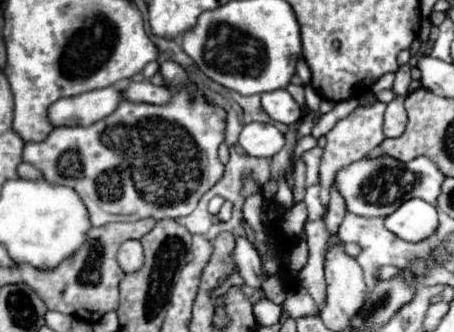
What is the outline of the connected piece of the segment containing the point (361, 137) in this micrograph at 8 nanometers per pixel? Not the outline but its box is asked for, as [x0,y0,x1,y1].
[321,101,385,205]

